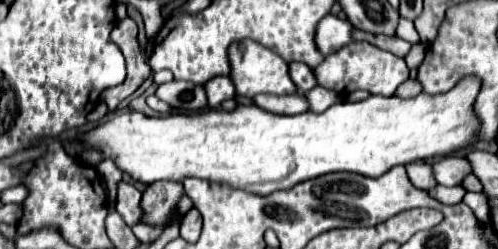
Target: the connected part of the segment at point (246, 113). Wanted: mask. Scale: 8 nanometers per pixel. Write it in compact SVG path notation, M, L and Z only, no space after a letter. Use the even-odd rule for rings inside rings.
M463 78L447 94L419 94L415 98L381 98L369 96L361 102L339 102L329 110L315 114L281 116L259 106L239 104L233 112L205 112L205 114L159 114L155 118L141 112L119 114L113 120L85 134L81 140L93 148L81 154L85 162L97 166L103 158L113 158L115 164L127 172L133 180L153 184L157 180L183 182L187 176L227 182L233 188L249 190L253 194L271 194L275 190L291 188L299 182L329 174L329 172L353 172L367 178L377 178L399 164L409 164L433 156L447 156L463 146L469 146L473 130L477 130L477 118L473 118L473 102L479 94L479 78Z

